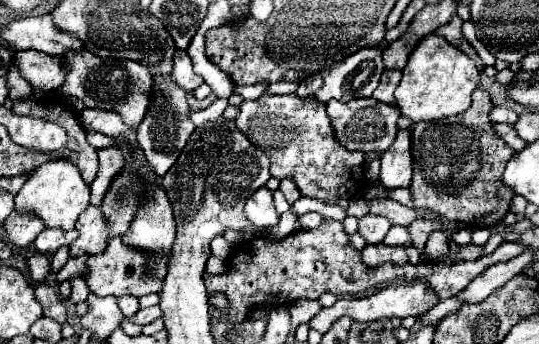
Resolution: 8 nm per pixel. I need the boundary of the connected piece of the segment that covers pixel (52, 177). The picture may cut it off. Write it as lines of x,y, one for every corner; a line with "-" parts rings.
58,159
30,173
28,181
22,185
22,189
16,195
16,213
34,215
50,229
70,231
74,229
78,215
90,205
88,199
90,199
90,187
82,181
78,169
74,169
74,165
70,165
64,159

